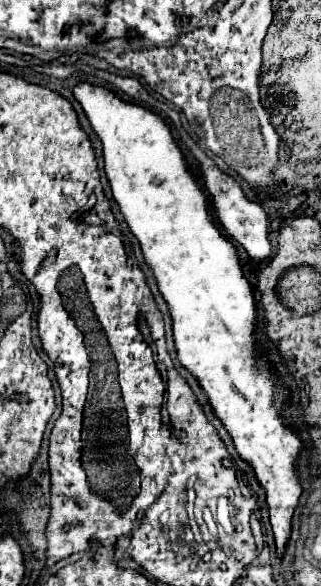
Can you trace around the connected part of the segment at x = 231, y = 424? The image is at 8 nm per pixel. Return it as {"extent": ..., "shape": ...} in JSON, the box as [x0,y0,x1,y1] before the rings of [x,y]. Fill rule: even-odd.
{"extent":[75,83,303,553],"shape":[[[81,83],[75,87],[75,99],[81,103],[93,131],[103,143],[105,173],[111,183],[113,197],[125,217],[131,233],[137,237],[145,263],[153,269],[159,293],[167,301],[171,321],[173,321],[173,339],[177,349],[177,359],[197,381],[197,385],[207,395],[207,401],[215,417],[223,423],[229,437],[233,439],[235,451],[239,457],[251,465],[257,483],[265,489],[267,507],[271,517],[271,527],[275,535],[277,553],[285,553],[287,539],[291,535],[291,519],[297,507],[301,485],[297,481],[295,459],[303,447],[297,431],[283,425],[281,409],[287,401],[287,389],[273,377],[273,369],[265,357],[255,355],[255,301],[247,279],[243,277],[239,257],[235,247],[221,235],[213,225],[213,219],[207,209],[205,195],[187,171],[185,159],[171,137],[165,121],[139,105],[121,101],[113,91]]]}

